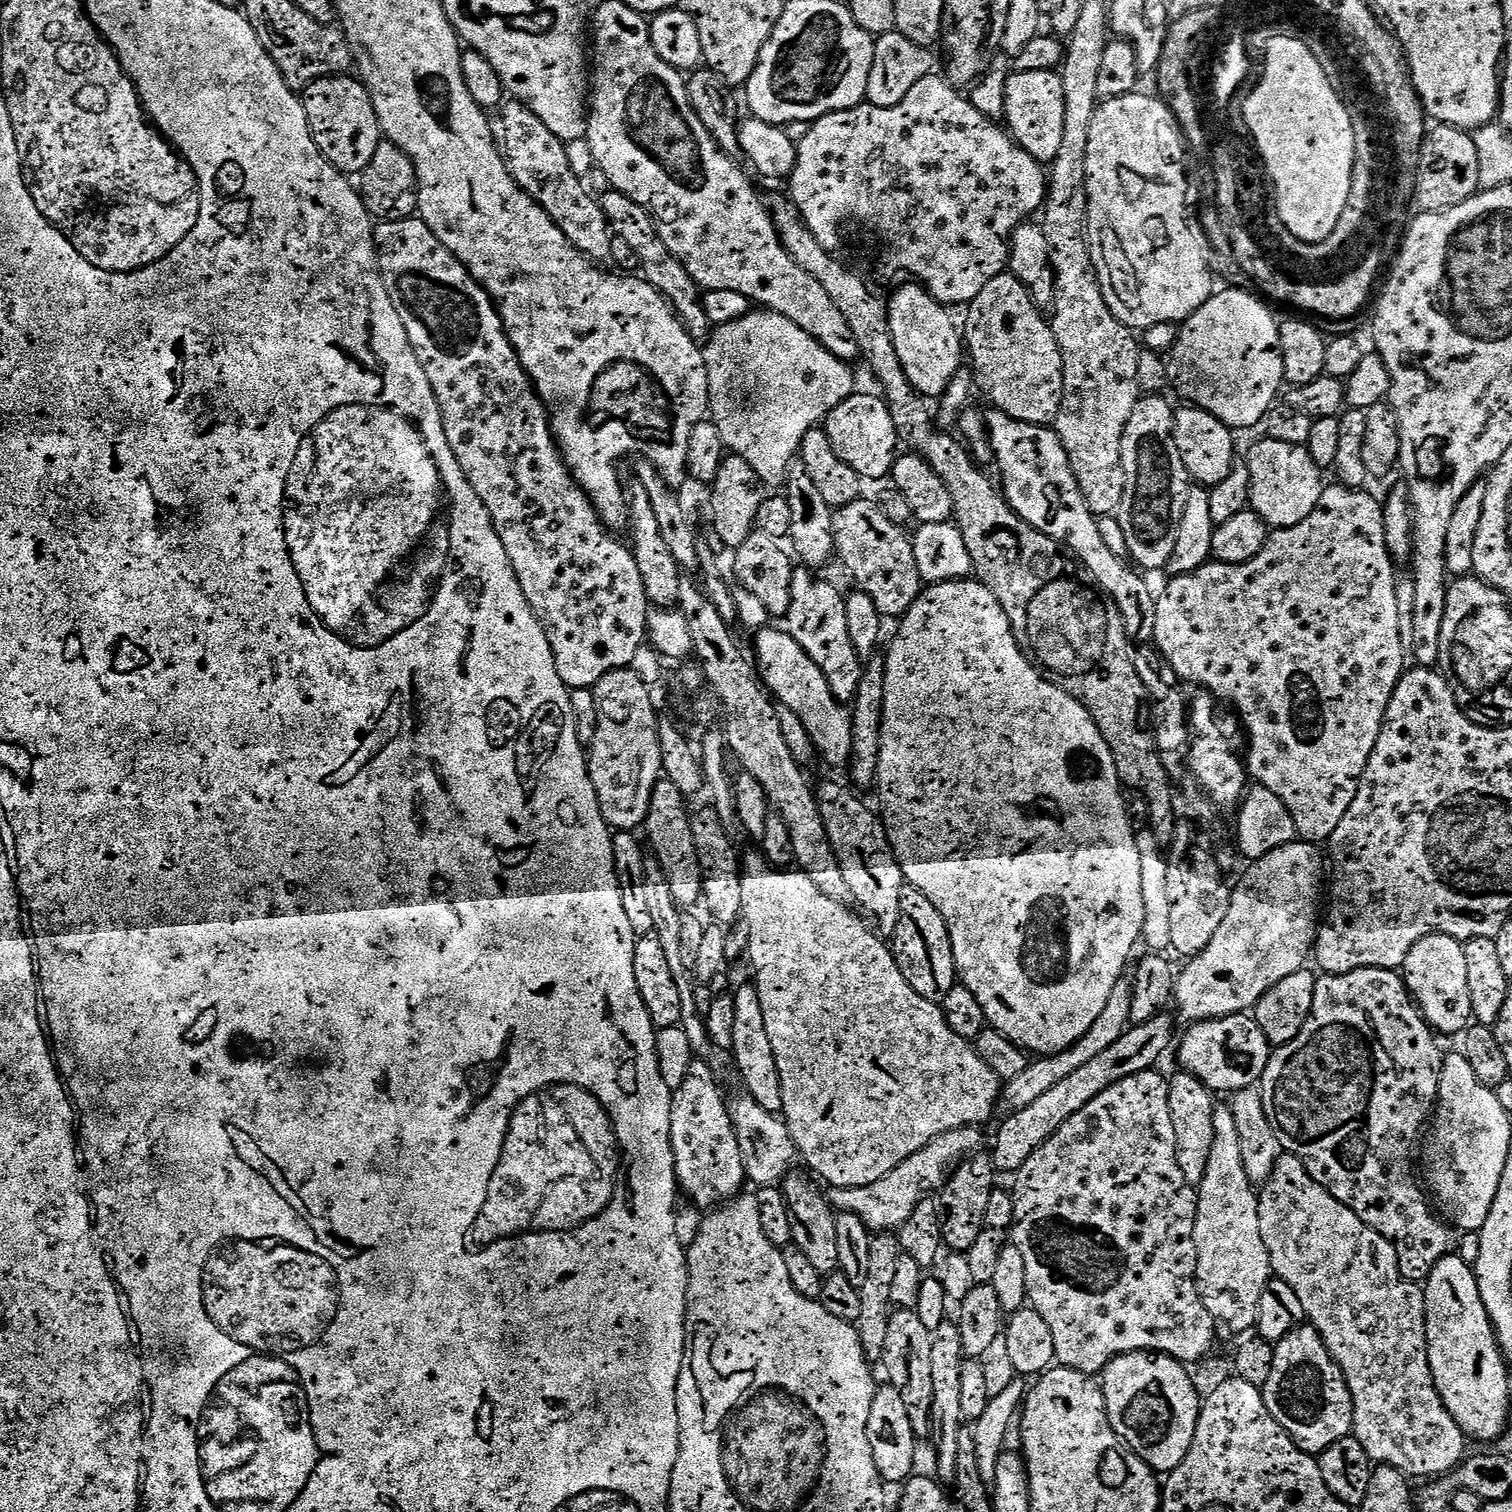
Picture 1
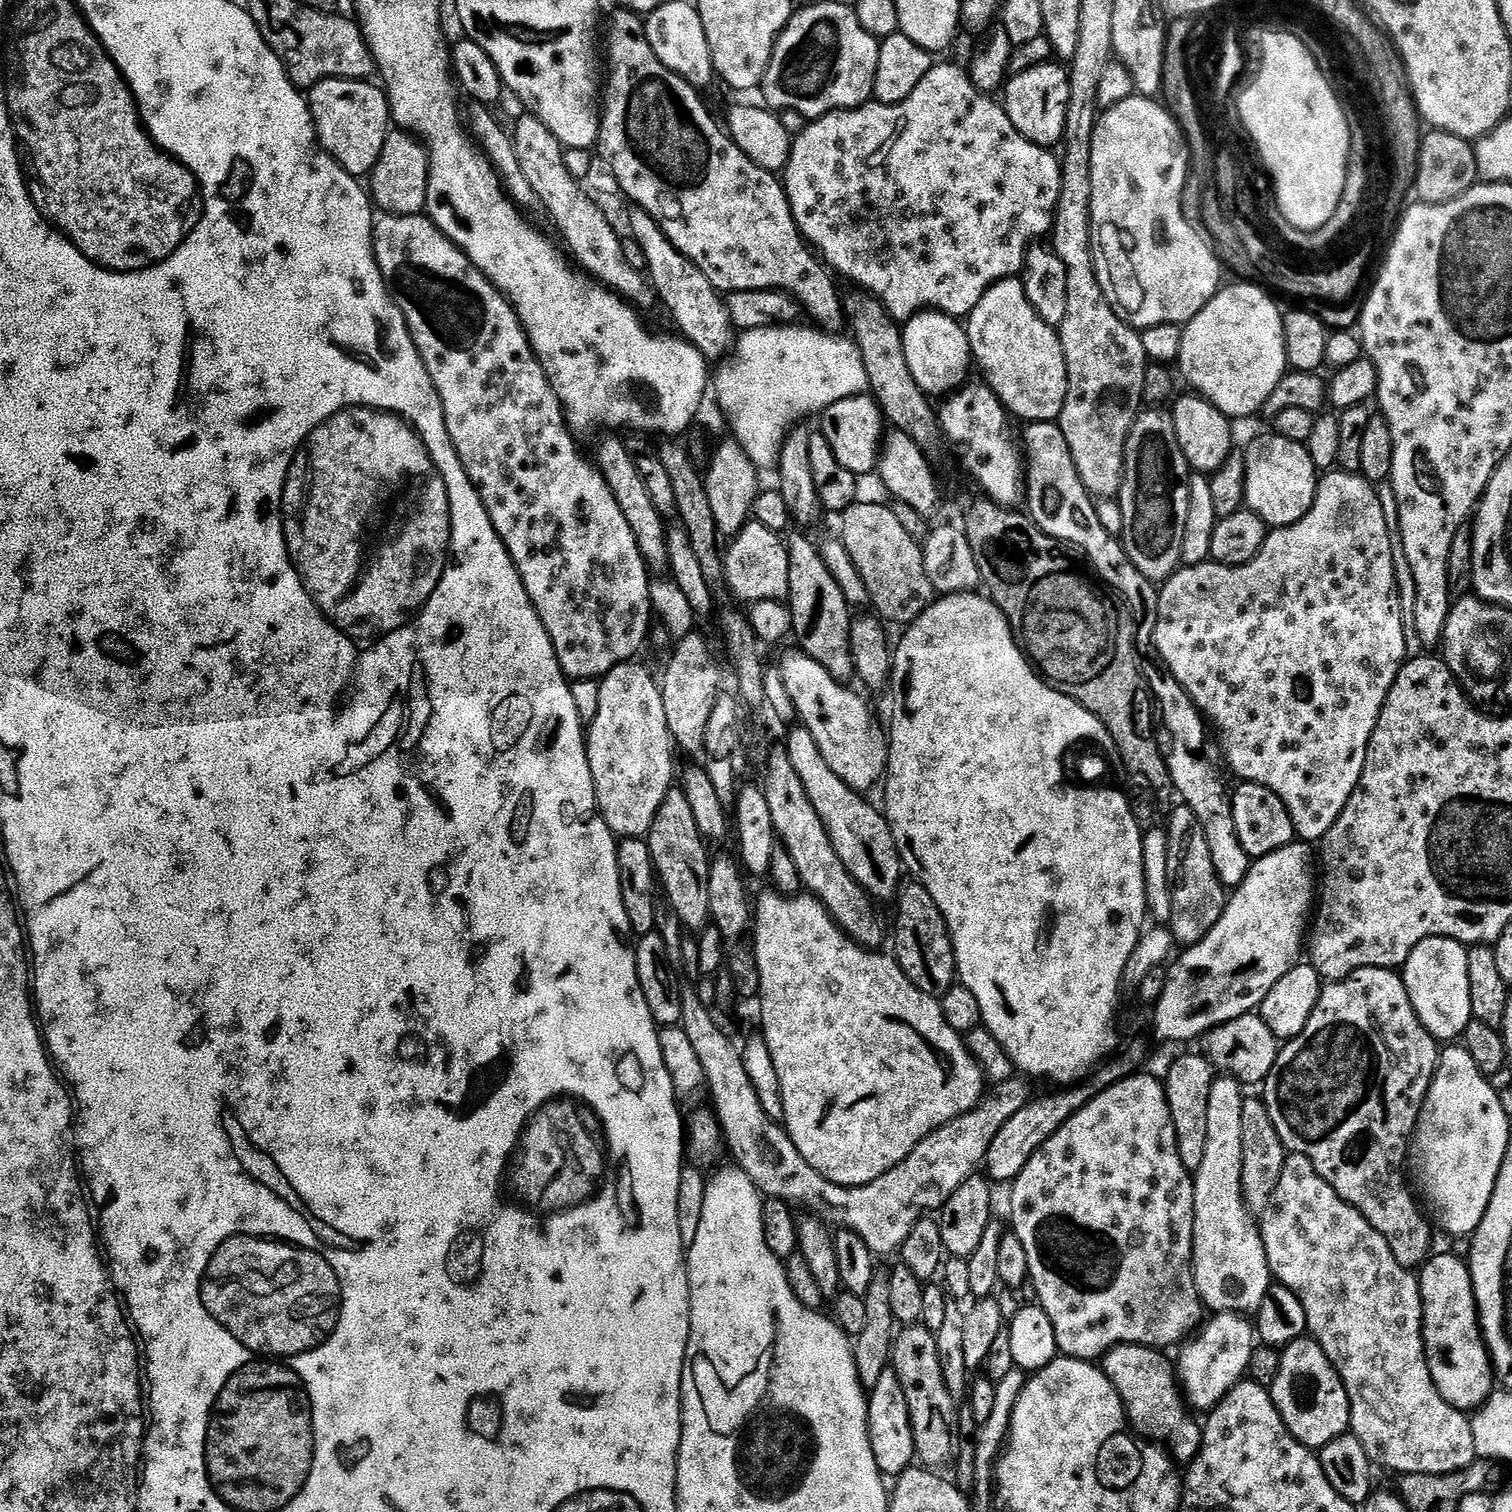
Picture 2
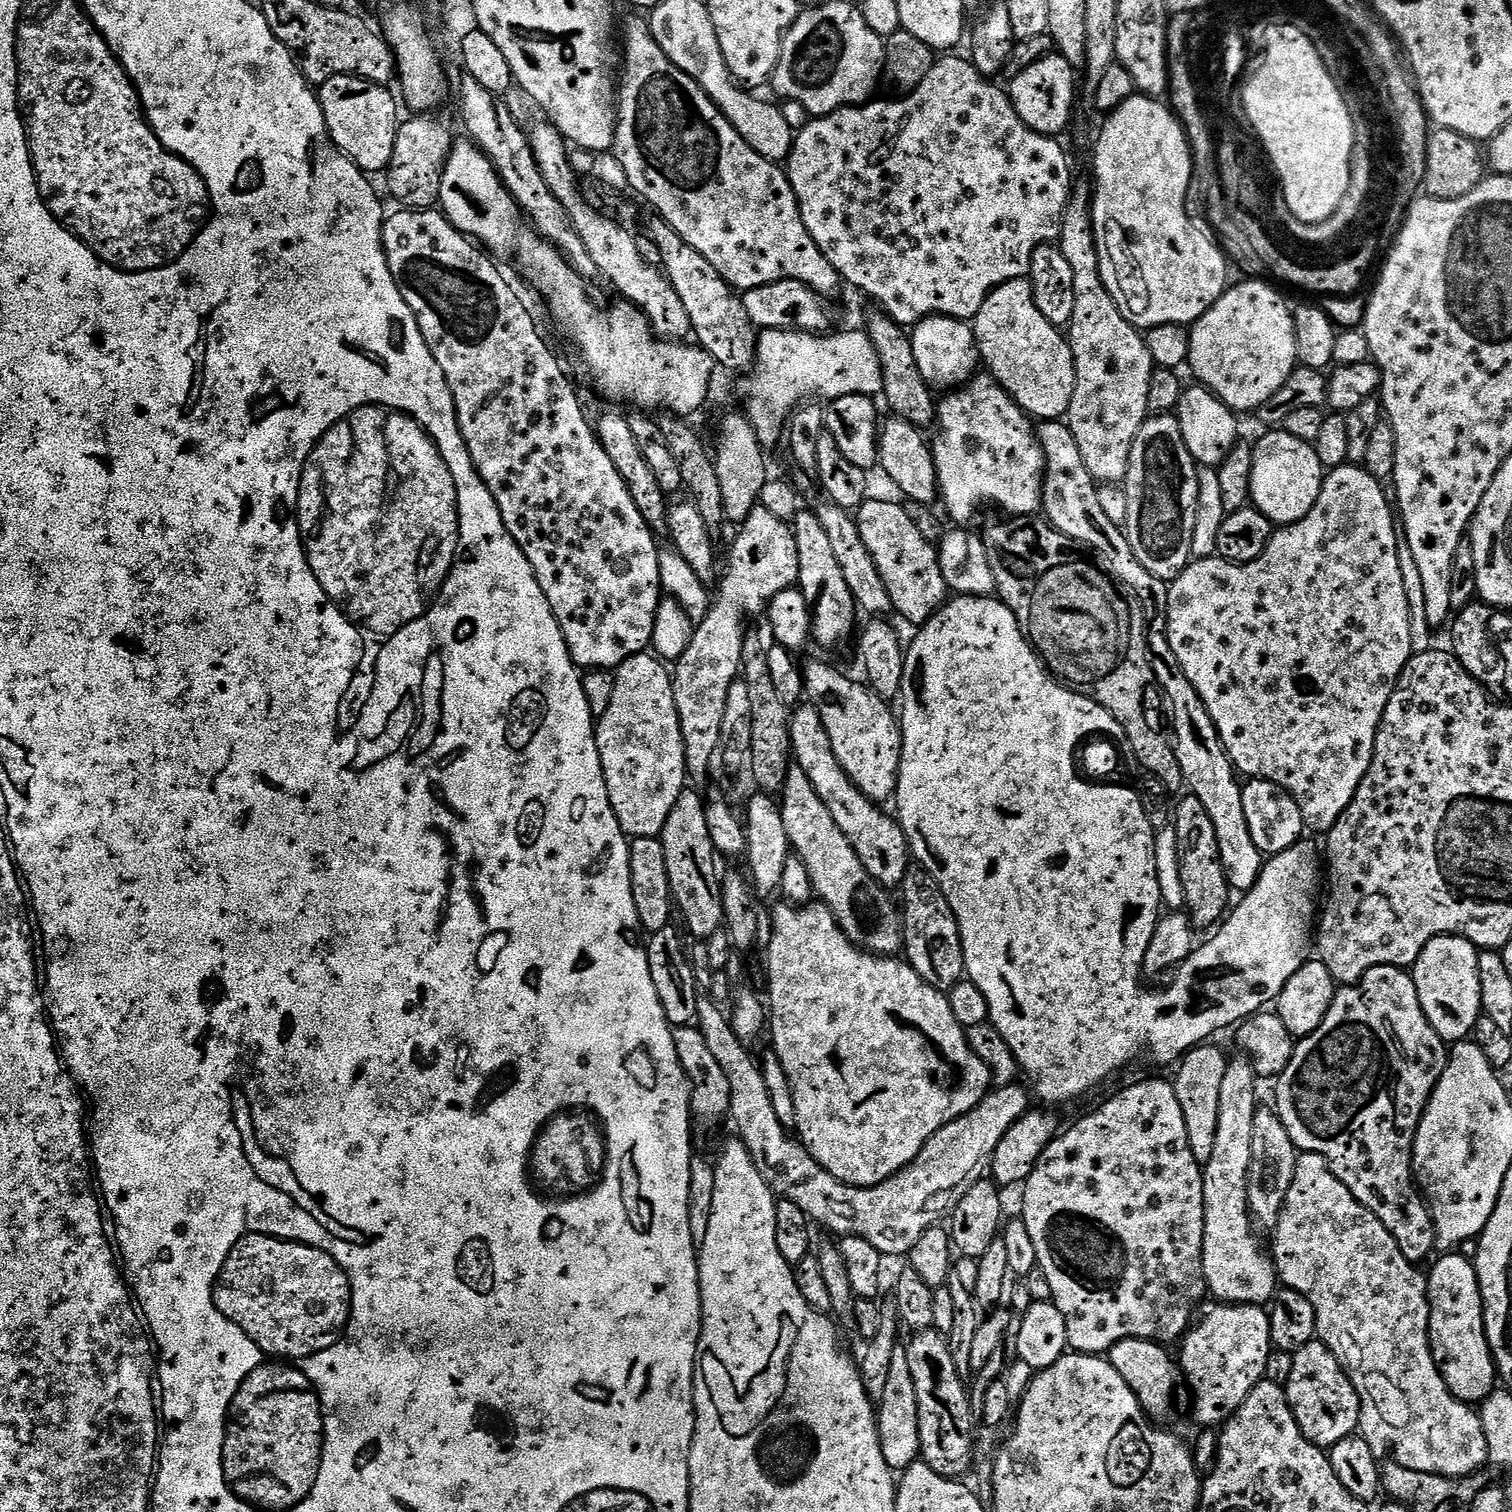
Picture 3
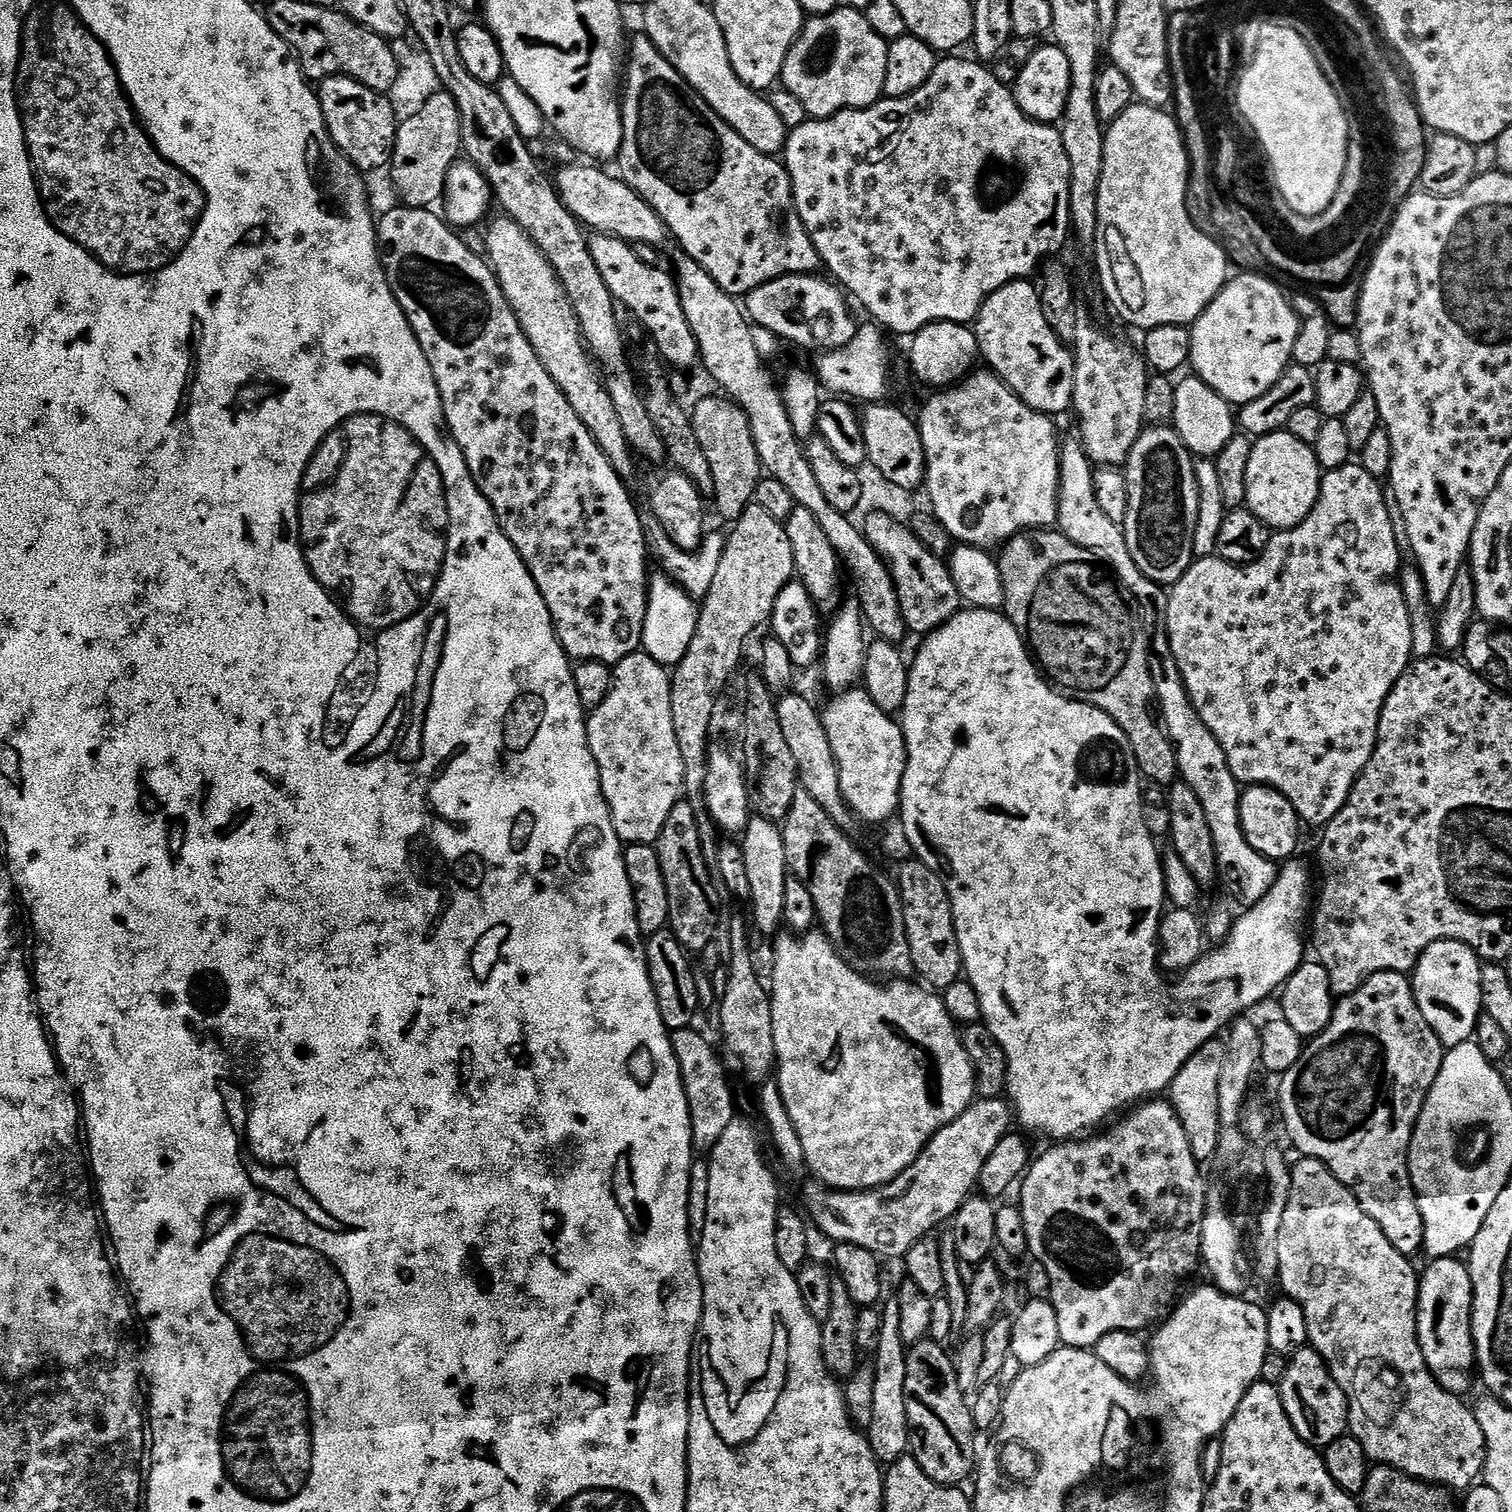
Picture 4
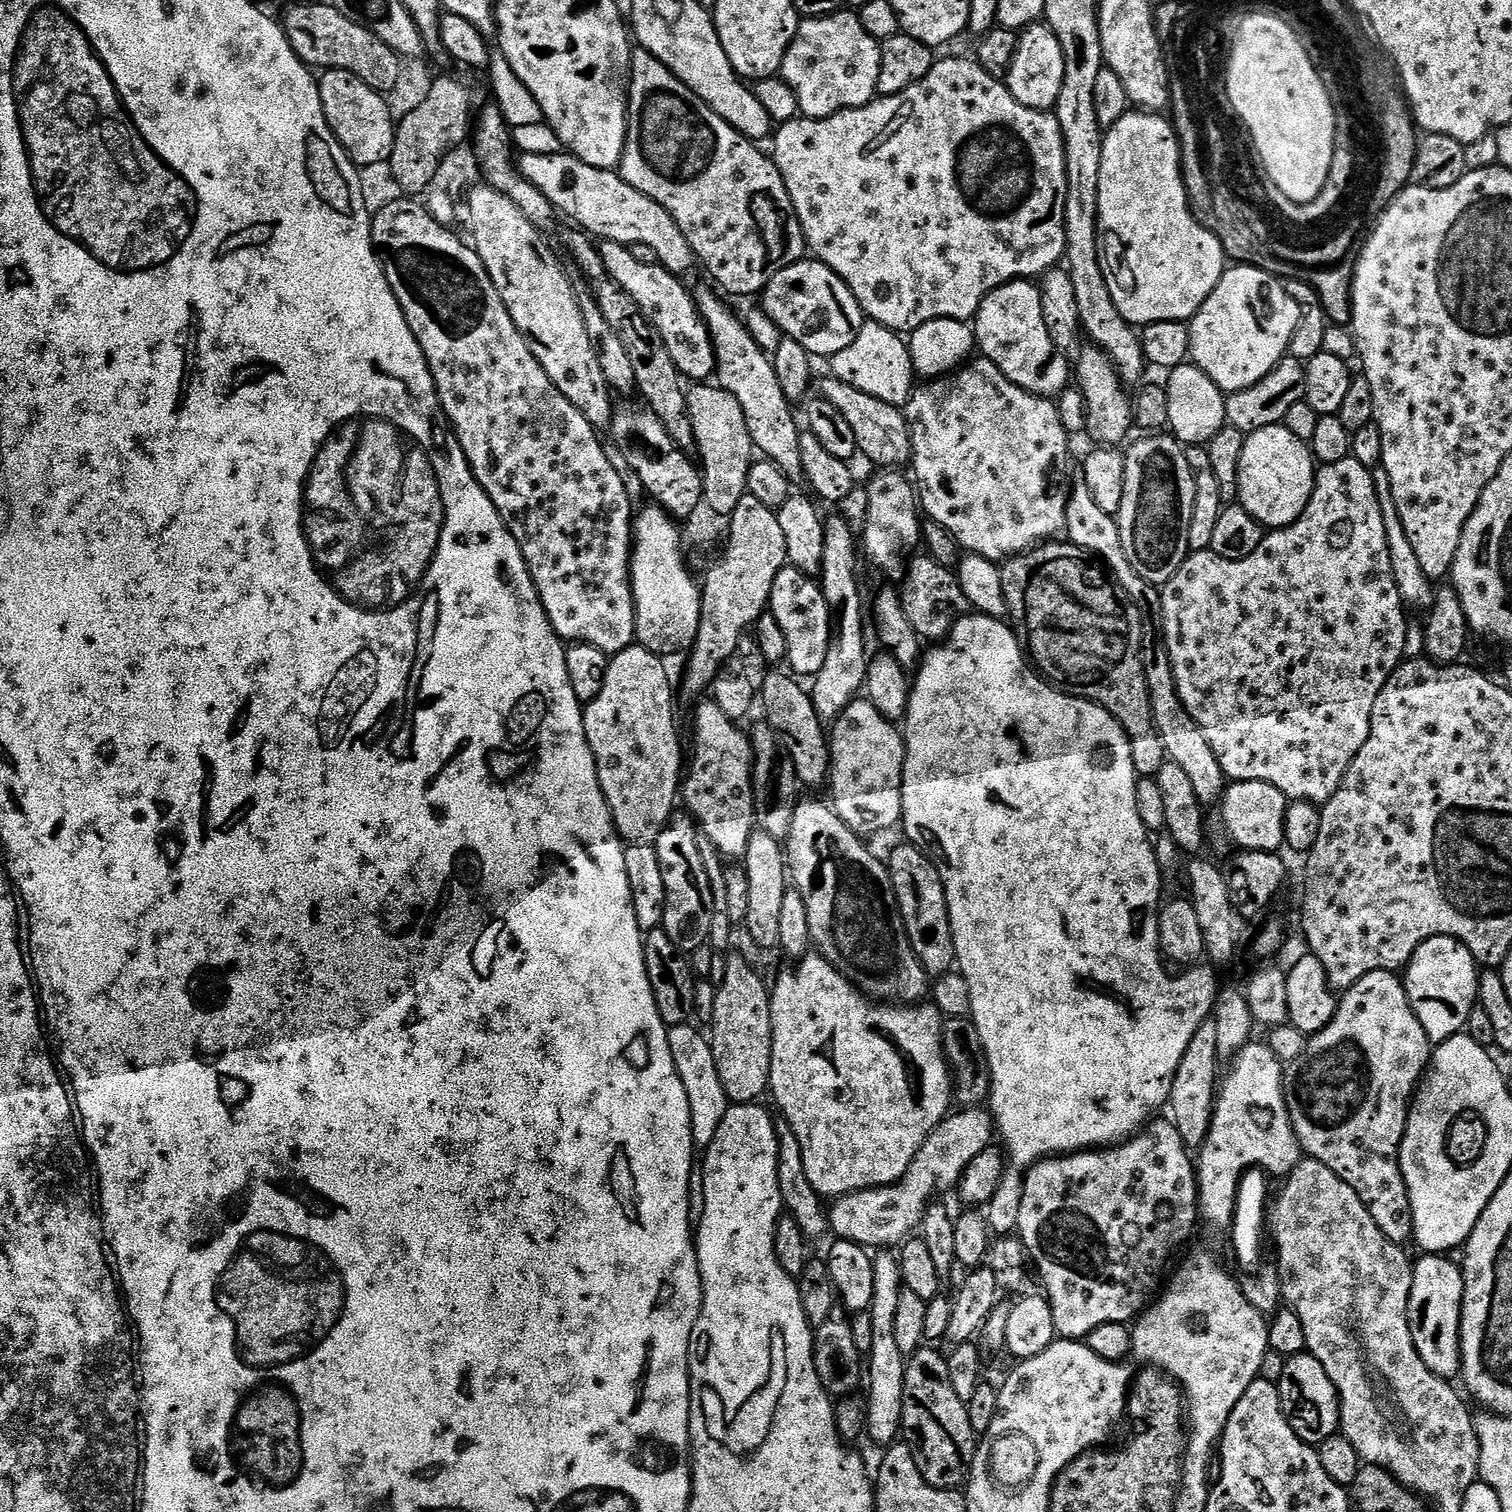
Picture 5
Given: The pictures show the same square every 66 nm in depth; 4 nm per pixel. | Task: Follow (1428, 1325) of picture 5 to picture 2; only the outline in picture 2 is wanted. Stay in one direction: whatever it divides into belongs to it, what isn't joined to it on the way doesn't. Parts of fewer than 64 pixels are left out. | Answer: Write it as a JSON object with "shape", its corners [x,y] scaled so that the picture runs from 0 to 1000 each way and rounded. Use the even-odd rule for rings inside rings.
{"shape":[[[960,829],[949,831],[940,838],[938,844],[941,856],[941,887],[944,904],[958,929],[966,933],[974,934],[981,931],[986,924],[987,897],[981,884],[972,837]]]}

